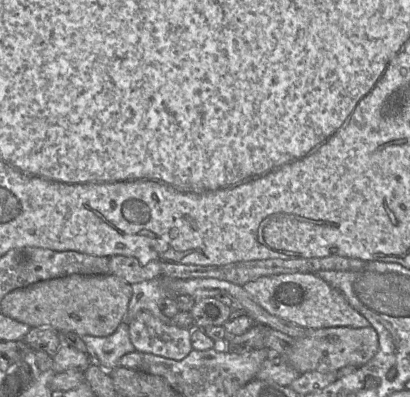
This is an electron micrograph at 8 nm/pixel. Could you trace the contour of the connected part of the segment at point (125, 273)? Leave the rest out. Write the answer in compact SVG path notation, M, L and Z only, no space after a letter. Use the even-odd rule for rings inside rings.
M116 255L109 258L109 274L116 275L129 284L156 279L161 276L160 262L166 261L139 261L136 257Z

